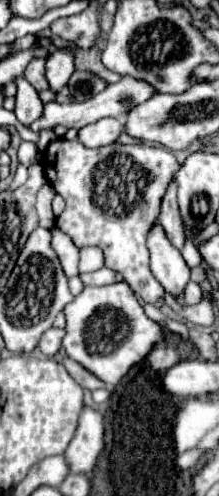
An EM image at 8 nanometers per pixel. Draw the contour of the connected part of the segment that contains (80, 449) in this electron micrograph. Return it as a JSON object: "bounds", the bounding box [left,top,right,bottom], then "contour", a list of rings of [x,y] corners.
{"bounds":[65,407,103,473],"contour":[[[83,407],[75,437],[71,439],[65,457],[71,473],[91,473],[99,453],[103,451],[103,413],[93,407]]]}

